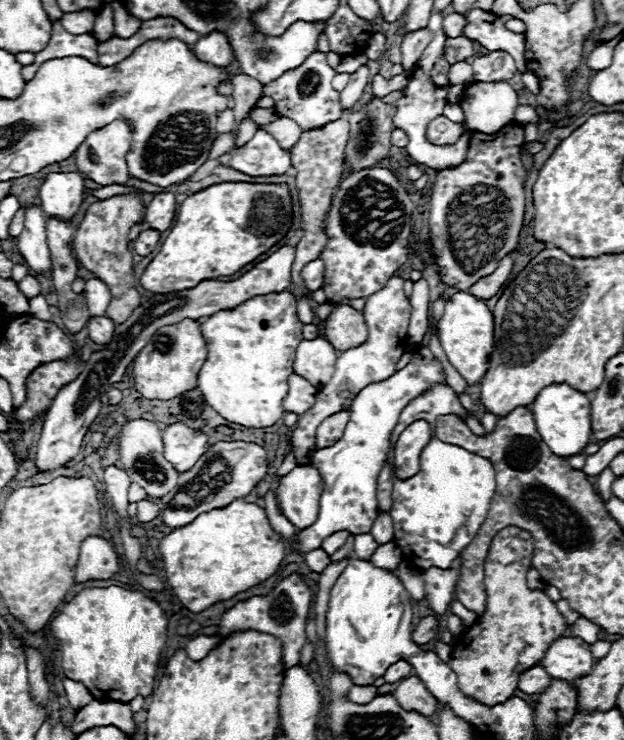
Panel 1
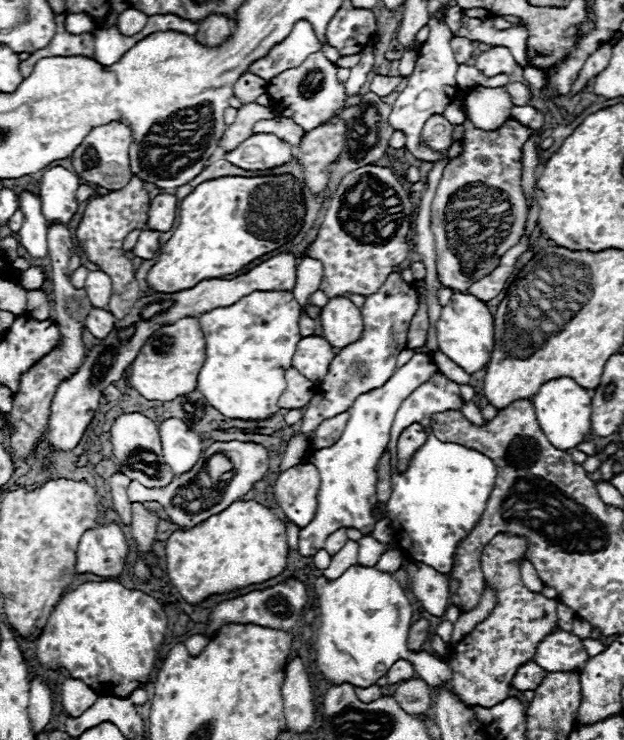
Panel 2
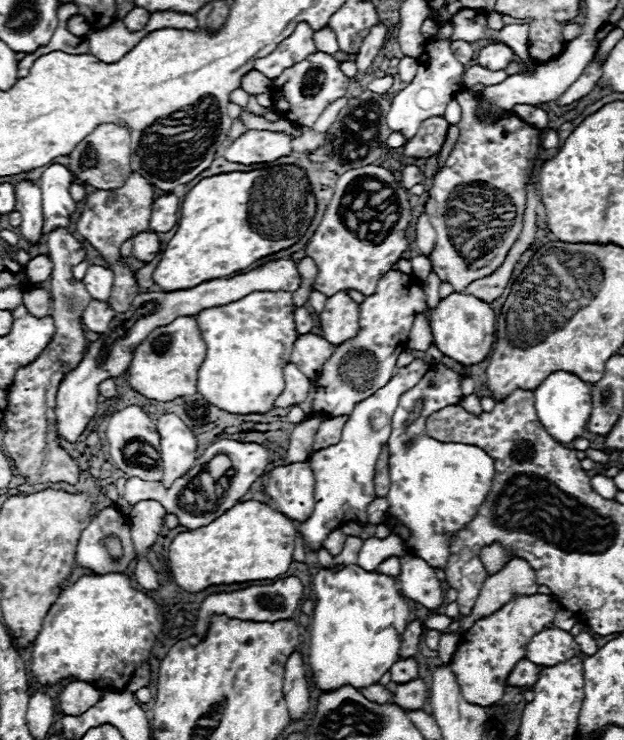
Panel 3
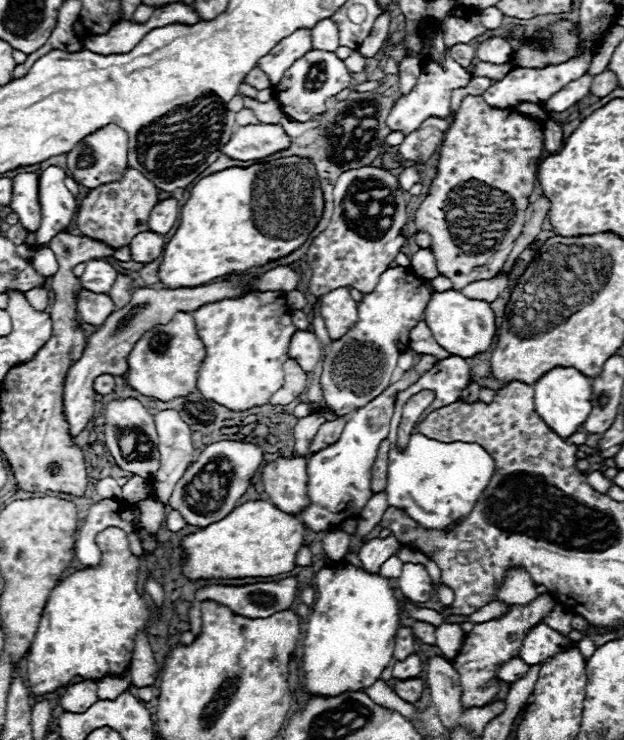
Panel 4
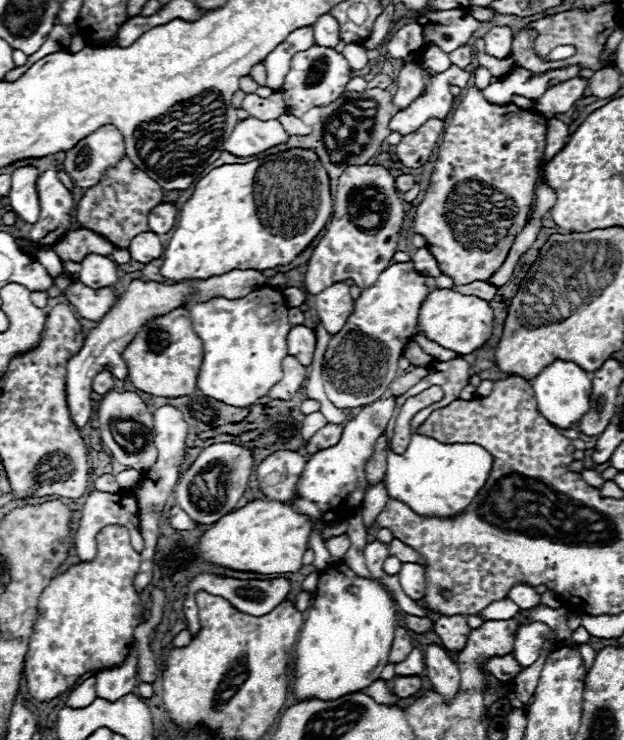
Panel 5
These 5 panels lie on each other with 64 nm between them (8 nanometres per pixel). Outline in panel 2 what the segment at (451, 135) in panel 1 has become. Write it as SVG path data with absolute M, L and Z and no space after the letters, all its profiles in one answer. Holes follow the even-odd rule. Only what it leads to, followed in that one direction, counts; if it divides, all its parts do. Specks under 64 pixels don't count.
M442 114L432 116L432 118L424 124L424 128L422 128L422 142L424 142L428 148L440 152L440 150L444 150L444 148L450 146L452 130L454 130L454 126L452 126Z

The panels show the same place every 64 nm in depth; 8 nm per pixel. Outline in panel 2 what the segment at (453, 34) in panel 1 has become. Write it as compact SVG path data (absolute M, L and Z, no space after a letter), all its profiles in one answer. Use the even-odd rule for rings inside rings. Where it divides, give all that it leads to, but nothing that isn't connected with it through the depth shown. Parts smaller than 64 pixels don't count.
M456 4L456 6L450 6L446 10L446 26L452 30L452 34L458 32L460 28L460 18L462 18L462 8Z

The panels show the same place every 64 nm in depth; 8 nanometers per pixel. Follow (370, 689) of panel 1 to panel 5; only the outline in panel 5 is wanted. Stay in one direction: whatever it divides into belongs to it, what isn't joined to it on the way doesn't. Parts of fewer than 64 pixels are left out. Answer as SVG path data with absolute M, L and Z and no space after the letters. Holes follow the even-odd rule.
M374 680L374 684L370 684L366 690L364 690L368 696L372 696L378 704L396 704L396 700L400 700L400 698L396 698L392 692L390 692L390 688L386 686L386 682L384 680Z

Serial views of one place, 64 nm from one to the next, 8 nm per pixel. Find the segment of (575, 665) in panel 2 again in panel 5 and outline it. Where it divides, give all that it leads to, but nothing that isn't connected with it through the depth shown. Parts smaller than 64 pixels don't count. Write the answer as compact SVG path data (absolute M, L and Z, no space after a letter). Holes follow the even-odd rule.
M524 622L518 626L512 654L520 666L530 666L538 660L540 648L548 632L550 632L550 626L546 626L544 622Z

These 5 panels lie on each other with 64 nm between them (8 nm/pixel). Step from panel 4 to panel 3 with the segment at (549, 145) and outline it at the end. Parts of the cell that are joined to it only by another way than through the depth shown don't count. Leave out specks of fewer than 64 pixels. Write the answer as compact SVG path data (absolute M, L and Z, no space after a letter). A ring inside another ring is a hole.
M544 128L544 136L542 136L542 148L546 150L552 150L552 148L558 148L560 146L560 136L554 128Z

